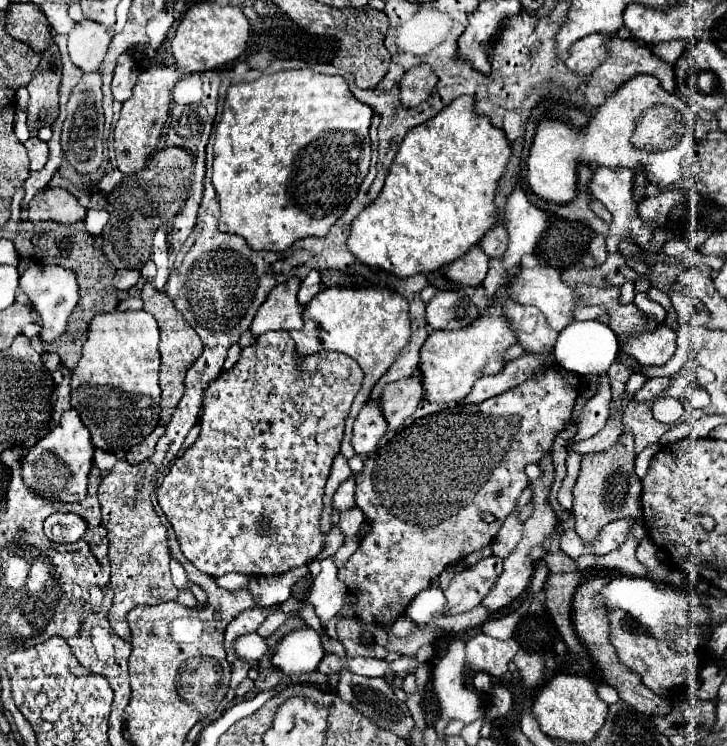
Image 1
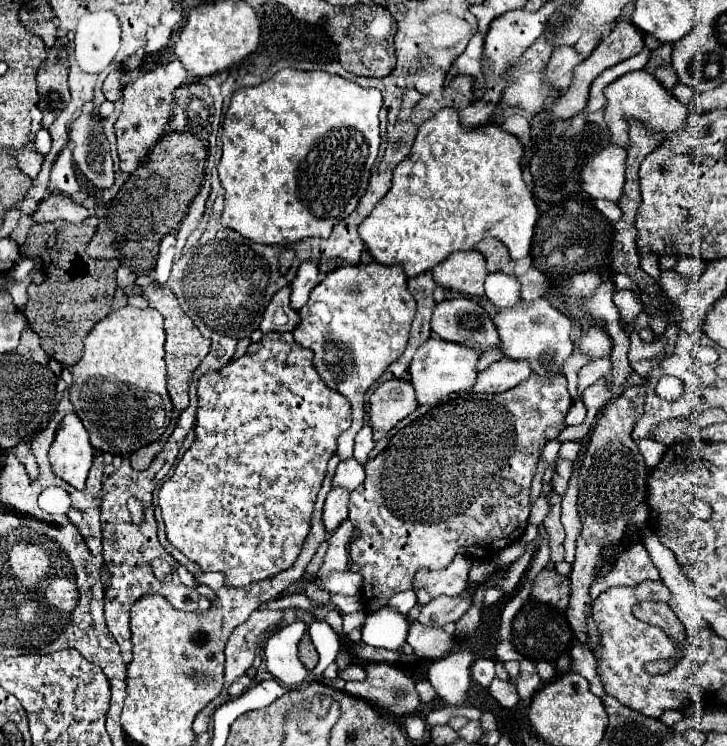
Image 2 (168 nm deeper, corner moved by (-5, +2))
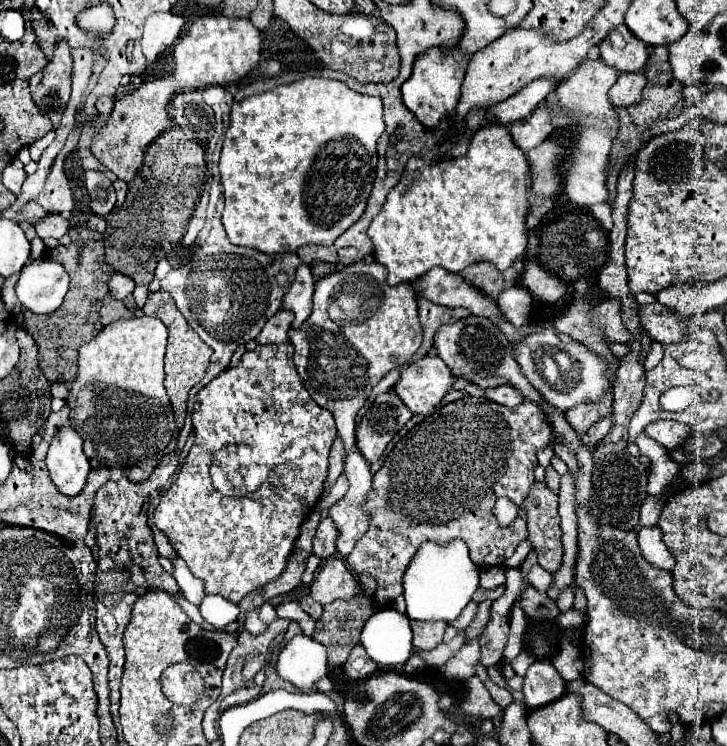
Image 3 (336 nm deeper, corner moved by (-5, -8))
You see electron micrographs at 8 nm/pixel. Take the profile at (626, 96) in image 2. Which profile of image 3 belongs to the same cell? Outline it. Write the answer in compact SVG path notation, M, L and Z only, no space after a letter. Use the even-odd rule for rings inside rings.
M640 72L634 74L620 74L618 82L610 88L608 92L608 100L614 108L620 106L634 106L638 102L642 102L642 90L646 86L646 76Z

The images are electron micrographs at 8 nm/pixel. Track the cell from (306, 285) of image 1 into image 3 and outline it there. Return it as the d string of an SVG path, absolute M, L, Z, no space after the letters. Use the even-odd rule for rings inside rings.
M302 264L298 266L296 270L296 280L292 282L290 290L286 292L286 298L284 298L284 308L286 310L292 310L296 314L292 326L298 328L312 312L312 294L314 294L314 286L316 286L316 280L310 272L310 266L308 264Z

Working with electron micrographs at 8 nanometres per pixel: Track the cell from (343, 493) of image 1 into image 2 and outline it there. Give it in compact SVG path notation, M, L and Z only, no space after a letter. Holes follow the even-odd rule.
M332 488L332 492L328 494L322 514L322 522L328 532L336 530L348 518L348 500L350 492L344 488Z

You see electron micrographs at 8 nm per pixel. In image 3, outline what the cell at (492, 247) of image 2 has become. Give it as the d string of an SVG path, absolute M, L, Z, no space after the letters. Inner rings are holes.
M476 262L476 264L468 266L466 270L462 270L460 274L464 276L466 282L470 282L476 288L480 288L492 300L496 300L498 294L506 286L506 282L502 278L502 272L498 268L494 268L494 266L490 266L490 262Z

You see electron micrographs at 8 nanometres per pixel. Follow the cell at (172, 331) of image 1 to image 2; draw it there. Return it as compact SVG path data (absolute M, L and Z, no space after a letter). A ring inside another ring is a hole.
M150 284L150 286L144 288L142 296L148 300L150 308L158 310L164 316L164 328L166 328L166 356L164 356L164 360L166 360L166 366L168 366L168 392L170 392L170 398L174 402L174 408L178 412L182 412L184 408L188 408L188 386L190 386L192 374L198 368L198 364L202 362L202 358L208 354L210 340L206 340L196 330L194 322L180 308L174 292L168 286Z

